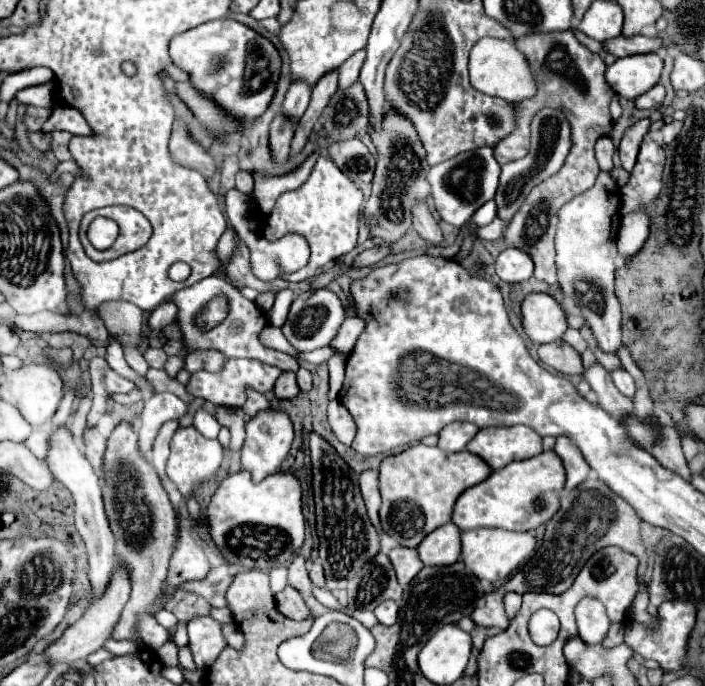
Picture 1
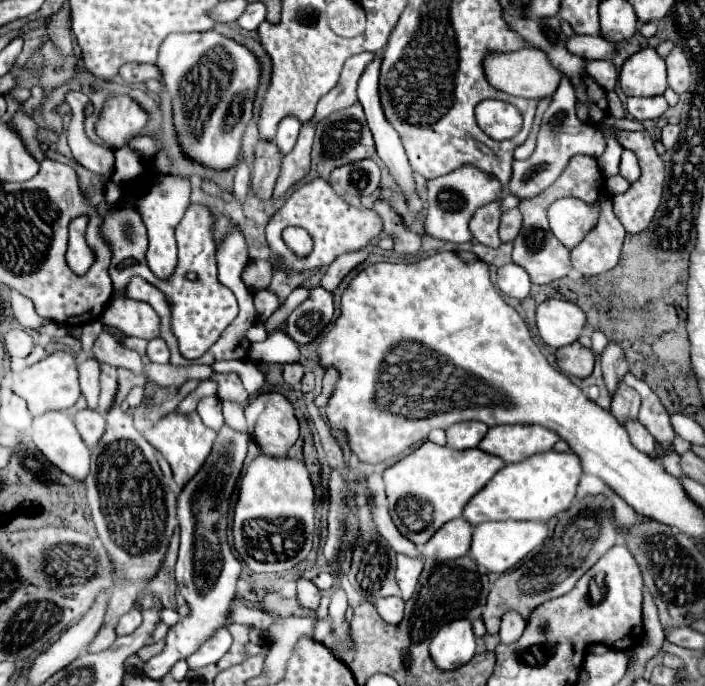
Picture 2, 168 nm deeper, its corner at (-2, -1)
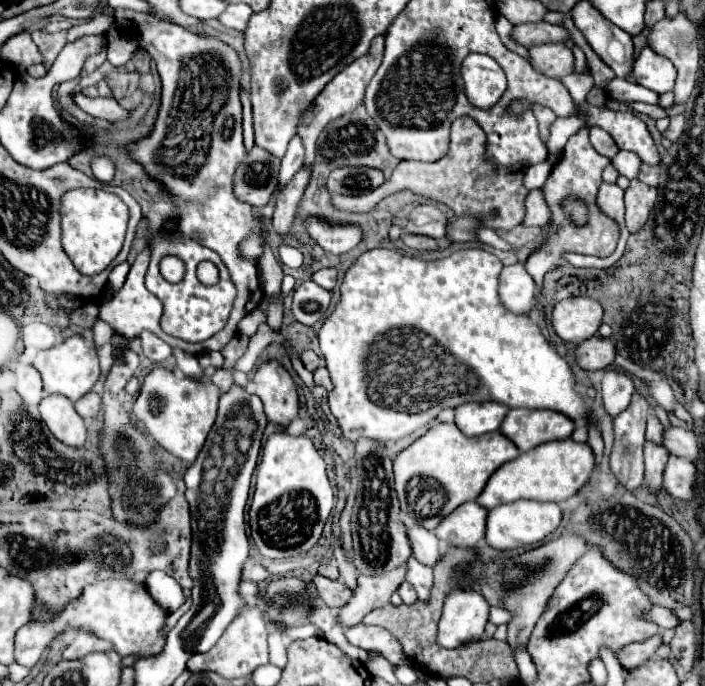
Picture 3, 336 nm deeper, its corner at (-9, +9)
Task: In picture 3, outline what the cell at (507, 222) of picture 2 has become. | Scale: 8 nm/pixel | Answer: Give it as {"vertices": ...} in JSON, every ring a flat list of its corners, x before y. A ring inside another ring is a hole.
{"vertices":[[530,190,526,196,526,216,522,226,544,226,550,220,550,210,542,198,540,190]]}

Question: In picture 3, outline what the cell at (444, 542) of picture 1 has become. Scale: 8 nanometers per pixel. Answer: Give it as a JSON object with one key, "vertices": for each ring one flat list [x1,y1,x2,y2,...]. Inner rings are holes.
{"vertices":[[466,502,458,506,458,510,450,514,450,518,444,518,434,530,434,534,448,546,472,548,478,544,478,540,484,538,486,514,486,508,478,506,476,502]]}

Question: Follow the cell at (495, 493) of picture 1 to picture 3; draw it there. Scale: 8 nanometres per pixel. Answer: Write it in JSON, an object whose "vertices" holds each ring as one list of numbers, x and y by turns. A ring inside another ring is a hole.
{"vertices":[[570,438,558,442,546,442,530,452,522,452,512,462,502,464,484,486,478,496,478,504,486,510,492,510,502,504,510,504,516,500,536,500,536,502,562,502,574,496,590,478,594,470,594,454,588,444,578,444]]}

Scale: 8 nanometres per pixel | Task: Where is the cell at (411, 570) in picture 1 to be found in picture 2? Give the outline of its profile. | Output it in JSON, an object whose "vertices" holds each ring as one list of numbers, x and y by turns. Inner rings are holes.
{"vertices":[[397,554,397,584,401,588,403,600,409,600,411,594,415,592,421,570,423,570,421,558,409,558,403,554]]}

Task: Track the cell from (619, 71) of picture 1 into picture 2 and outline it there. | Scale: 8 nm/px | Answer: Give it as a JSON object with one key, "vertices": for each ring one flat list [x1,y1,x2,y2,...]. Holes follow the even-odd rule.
{"vertices":[[645,48,625,60,619,74,621,90,627,96,647,96,633,92,651,92,653,96,661,96,667,88,667,74,663,58,653,50]]}

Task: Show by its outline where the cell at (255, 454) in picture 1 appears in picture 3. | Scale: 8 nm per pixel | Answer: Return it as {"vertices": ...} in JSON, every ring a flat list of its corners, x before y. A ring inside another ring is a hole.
{"vertices":[[266,362,256,370,254,392,264,404,268,422,286,428,300,412,300,400,292,376,278,362]]}

